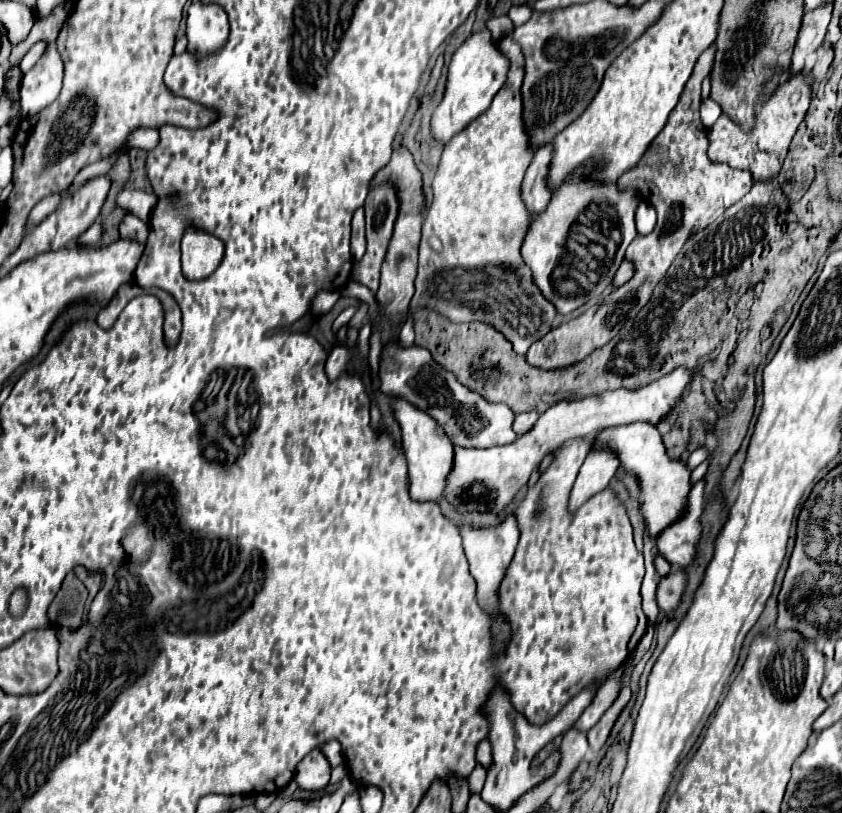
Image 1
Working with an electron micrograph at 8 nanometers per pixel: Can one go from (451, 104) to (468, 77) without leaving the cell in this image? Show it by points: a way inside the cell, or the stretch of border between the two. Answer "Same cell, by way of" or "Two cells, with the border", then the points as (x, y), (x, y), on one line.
Same cell, by way of (460, 92)

